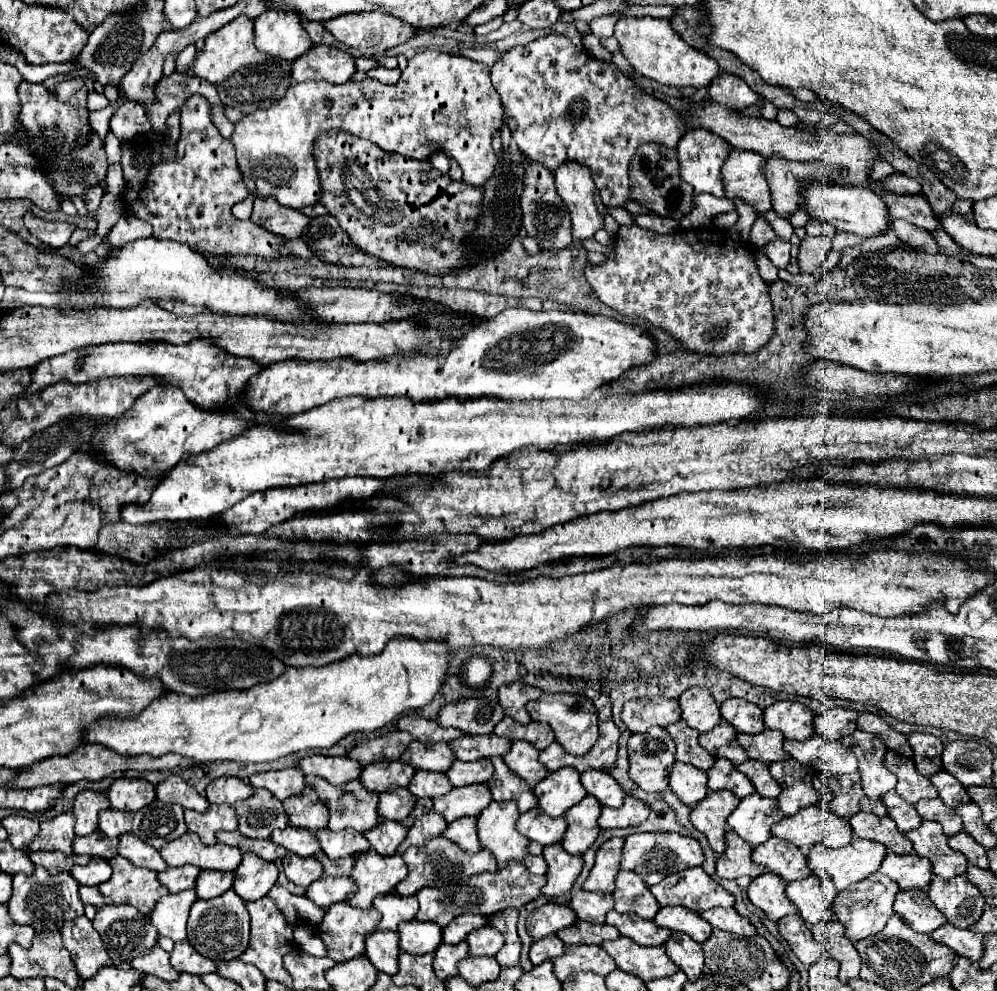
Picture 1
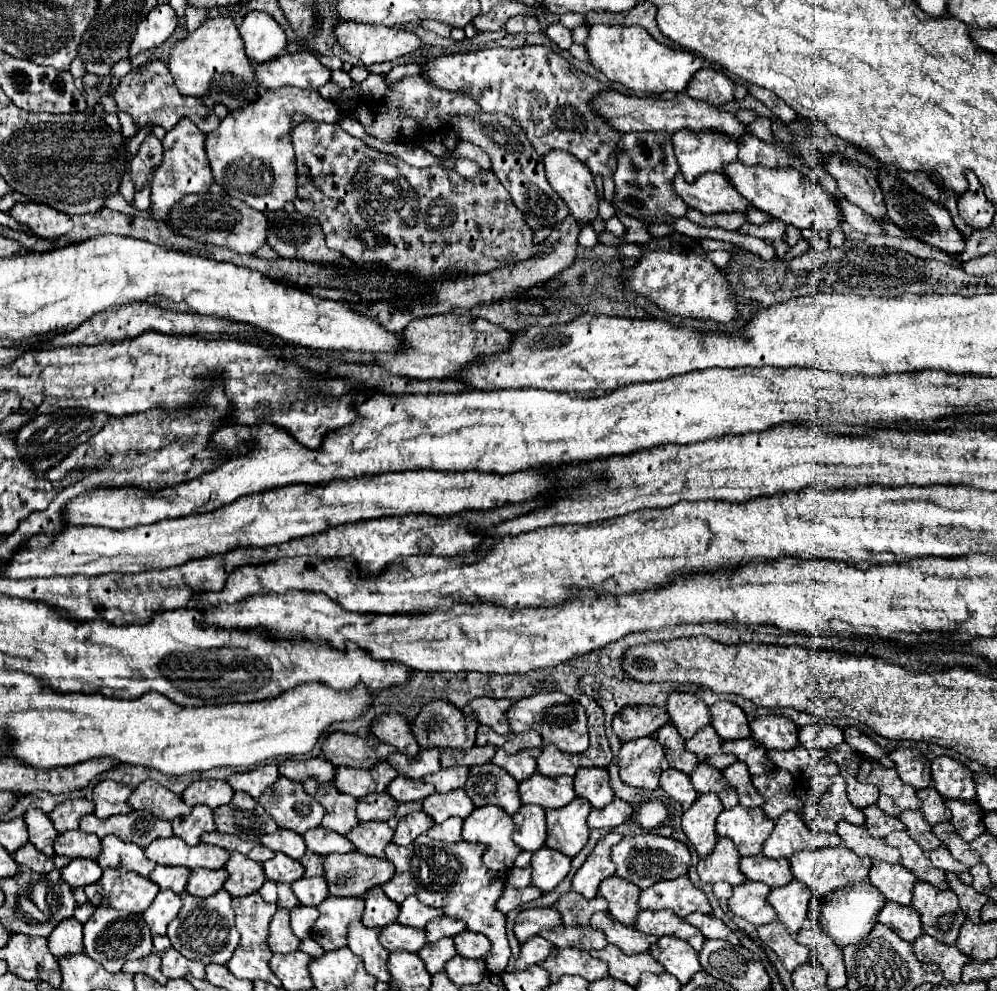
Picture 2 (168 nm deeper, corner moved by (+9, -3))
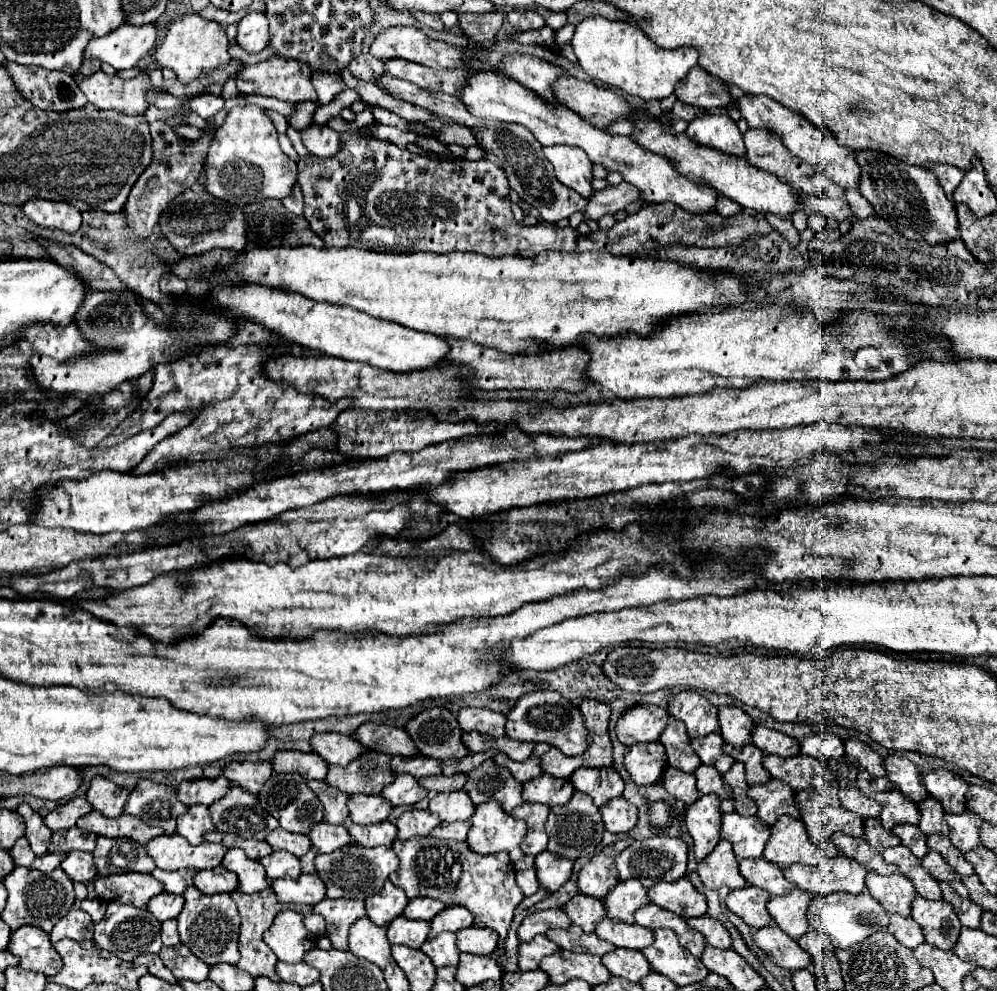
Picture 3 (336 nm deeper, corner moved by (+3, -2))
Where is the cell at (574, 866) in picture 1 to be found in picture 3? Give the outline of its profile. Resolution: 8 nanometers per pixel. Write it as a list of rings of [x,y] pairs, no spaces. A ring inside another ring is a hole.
[[[542,851],[540,855],[536,855],[534,869],[538,875],[540,887],[552,893],[552,891],[558,891],[570,879],[572,861],[556,853],[550,853],[550,851]]]

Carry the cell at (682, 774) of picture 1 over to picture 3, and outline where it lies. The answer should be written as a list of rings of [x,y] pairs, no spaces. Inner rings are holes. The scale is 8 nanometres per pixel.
[[[666,767],[664,775],[662,775],[662,787],[664,787],[672,797],[684,801],[686,805],[692,805],[692,803],[698,799],[694,775],[680,773],[680,769]]]

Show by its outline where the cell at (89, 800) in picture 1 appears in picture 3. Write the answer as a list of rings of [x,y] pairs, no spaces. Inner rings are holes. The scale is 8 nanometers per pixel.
[[[74,797],[62,805],[58,805],[54,811],[50,811],[44,817],[44,825],[52,831],[62,831],[62,829],[70,829],[76,825],[76,821],[90,813],[92,807],[88,805],[88,801],[84,797]]]

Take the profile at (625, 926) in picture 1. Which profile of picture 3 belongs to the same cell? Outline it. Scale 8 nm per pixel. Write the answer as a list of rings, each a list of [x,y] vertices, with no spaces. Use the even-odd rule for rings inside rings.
[[[604,917],[600,925],[596,925],[596,935],[604,941],[610,941],[616,947],[626,947],[626,949],[644,949],[652,943],[654,933],[650,929],[644,929],[640,925],[628,925],[624,921],[616,921],[610,917]]]

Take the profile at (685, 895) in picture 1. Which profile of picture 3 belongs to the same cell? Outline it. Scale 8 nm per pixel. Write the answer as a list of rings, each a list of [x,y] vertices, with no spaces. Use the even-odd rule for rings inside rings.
[[[686,877],[674,883],[656,883],[648,891],[648,897],[654,905],[686,919],[702,917],[706,913],[706,897],[698,893]]]

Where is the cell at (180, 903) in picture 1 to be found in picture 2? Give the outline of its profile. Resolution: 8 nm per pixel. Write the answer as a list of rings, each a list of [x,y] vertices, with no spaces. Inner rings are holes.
[[[160,890],[152,906],[144,912],[144,920],[150,926],[150,932],[154,936],[164,936],[168,924],[176,918],[180,910],[180,896],[172,890]]]

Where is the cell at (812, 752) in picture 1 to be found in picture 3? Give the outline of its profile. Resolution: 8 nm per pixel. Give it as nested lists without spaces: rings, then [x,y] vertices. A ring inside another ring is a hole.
[[[764,757],[764,767],[772,779],[778,779],[790,785],[794,791],[804,791],[810,787],[824,787],[832,783],[832,773],[828,773],[826,763],[822,765],[814,757],[788,757],[788,761],[780,761],[780,757]]]

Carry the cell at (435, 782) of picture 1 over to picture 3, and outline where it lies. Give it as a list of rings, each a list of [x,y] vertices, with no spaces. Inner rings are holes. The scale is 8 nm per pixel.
[[[396,775],[394,783],[384,787],[380,795],[386,801],[390,801],[392,805],[414,805],[414,803],[422,801],[428,793],[426,793],[426,789],[420,789],[420,785],[414,777]]]

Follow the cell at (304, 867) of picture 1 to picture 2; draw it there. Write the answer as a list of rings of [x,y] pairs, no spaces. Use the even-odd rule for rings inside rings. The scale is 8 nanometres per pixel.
[[[278,852],[272,860],[264,862],[262,866],[264,866],[264,872],[266,872],[268,880],[272,880],[272,882],[292,884],[292,882],[296,882],[296,880],[300,880],[304,876],[304,866],[298,860],[288,858],[282,852]]]

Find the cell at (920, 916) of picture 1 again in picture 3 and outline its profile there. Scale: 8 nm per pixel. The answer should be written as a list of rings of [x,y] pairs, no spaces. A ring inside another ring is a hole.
[[[892,915],[888,931],[908,949],[916,949],[920,943],[924,943],[924,935],[920,933],[920,925],[916,925],[916,921],[912,917],[906,919],[900,915]]]

